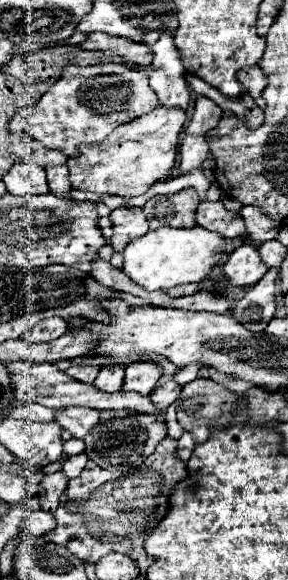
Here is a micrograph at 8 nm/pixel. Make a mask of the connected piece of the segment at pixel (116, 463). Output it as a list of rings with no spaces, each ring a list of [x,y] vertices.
[[[167,381],[159,385],[151,393],[151,401],[159,411],[157,415],[147,415],[137,411],[101,411],[99,423],[91,429],[89,435],[85,435],[87,457],[95,461],[101,469],[109,469],[109,471],[127,471],[127,469],[141,467],[143,461],[155,451],[155,447],[167,437],[165,411],[177,399],[179,393],[181,393],[181,387],[175,381]]]

